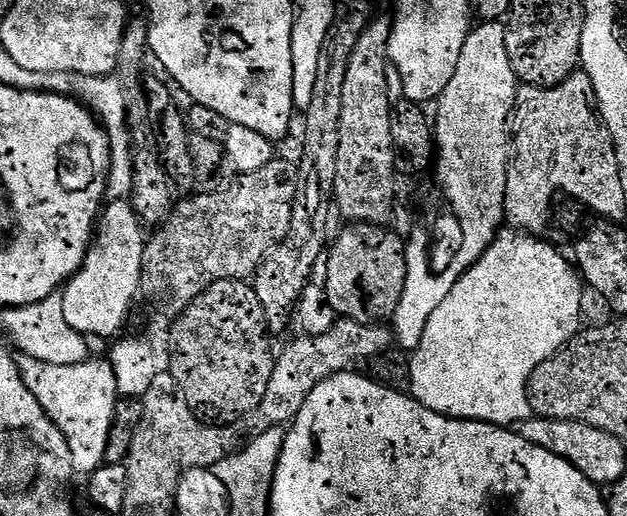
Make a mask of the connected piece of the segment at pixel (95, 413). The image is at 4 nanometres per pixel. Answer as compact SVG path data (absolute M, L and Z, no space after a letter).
M19 354L17 365L25 388L37 396L37 404L41 404L49 420L53 420L53 424L57 424L65 436L71 453L72 471L76 475L90 476L99 466L104 465L103 457L109 444L115 403L120 397L110 361L45 364L45 360L33 360L33 356Z

